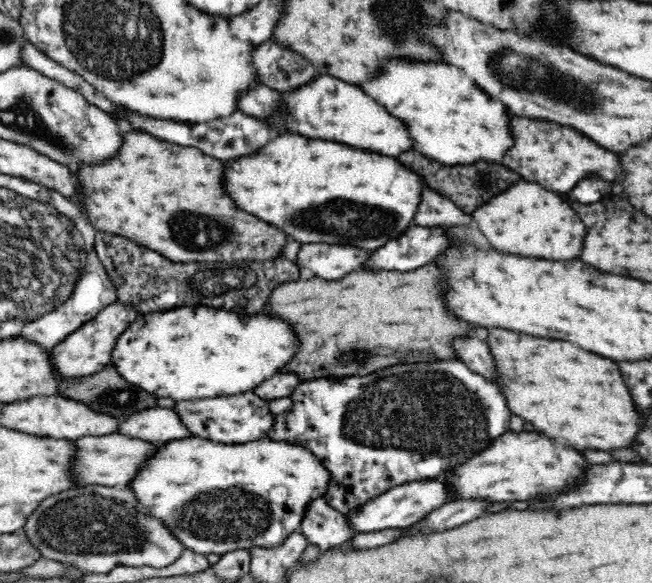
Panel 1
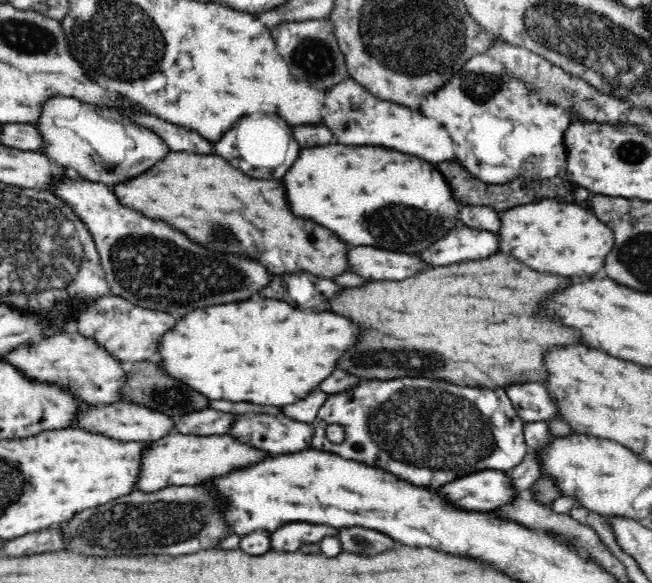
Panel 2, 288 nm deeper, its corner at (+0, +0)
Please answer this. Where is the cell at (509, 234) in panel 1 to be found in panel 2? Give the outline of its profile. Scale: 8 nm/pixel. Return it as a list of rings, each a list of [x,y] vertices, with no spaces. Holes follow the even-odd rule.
[[[540,200],[538,204],[526,204],[526,206],[518,206],[514,210],[506,210],[500,216],[500,222],[502,222],[500,232],[498,232],[500,252],[518,258],[528,268],[534,268],[540,272],[550,272],[552,276],[576,278],[576,274],[586,272],[586,278],[590,278],[588,274],[596,274],[598,270],[604,268],[604,262],[614,248],[612,228],[606,226],[598,216],[594,216],[594,212],[588,206],[580,208],[580,206],[572,206],[568,202],[560,204],[558,200]]]

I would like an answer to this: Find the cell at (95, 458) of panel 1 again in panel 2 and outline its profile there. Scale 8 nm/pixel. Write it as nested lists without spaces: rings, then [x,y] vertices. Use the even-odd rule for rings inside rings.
[[[172,432],[170,436],[152,444],[150,452],[144,458],[142,482],[140,488],[144,492],[154,492],[164,486],[192,486],[202,484],[208,480],[224,478],[236,470],[256,466],[268,458],[266,450],[254,448],[252,444],[234,438],[232,434],[224,436],[196,436],[196,434],[178,434]]]

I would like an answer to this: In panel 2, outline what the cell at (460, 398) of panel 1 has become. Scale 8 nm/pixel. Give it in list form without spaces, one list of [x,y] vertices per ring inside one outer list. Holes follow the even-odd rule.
[[[396,378],[396,380],[388,380],[388,382],[362,382],[360,386],[352,388],[352,390],[344,390],[344,394],[332,394],[328,396],[328,400],[322,404],[316,420],[312,422],[312,428],[314,428],[314,450],[318,452],[330,452],[330,454],[338,454],[346,460],[356,460],[356,462],[362,462],[362,464],[368,464],[368,466],[374,466],[374,468],[382,468],[382,470],[388,470],[390,474],[398,476],[400,480],[404,482],[410,482],[414,486],[428,486],[428,488],[442,488],[444,484],[448,482],[454,482],[458,478],[466,478],[468,474],[476,474],[476,472],[482,472],[482,470],[504,470],[504,472],[510,472],[512,468],[520,466],[524,462],[524,456],[528,454],[528,444],[526,444],[526,436],[524,436],[524,424],[526,420],[522,420],[518,416],[518,412],[514,410],[514,404],[510,400],[510,396],[506,394],[506,390],[498,388],[496,392],[494,390],[486,390],[486,388],[478,388],[478,386],[456,386],[452,382],[444,382],[444,380],[428,380],[428,378]],[[330,424],[340,424],[346,432],[346,442],[340,444],[340,446],[334,446],[328,442],[326,438],[326,428]]]

